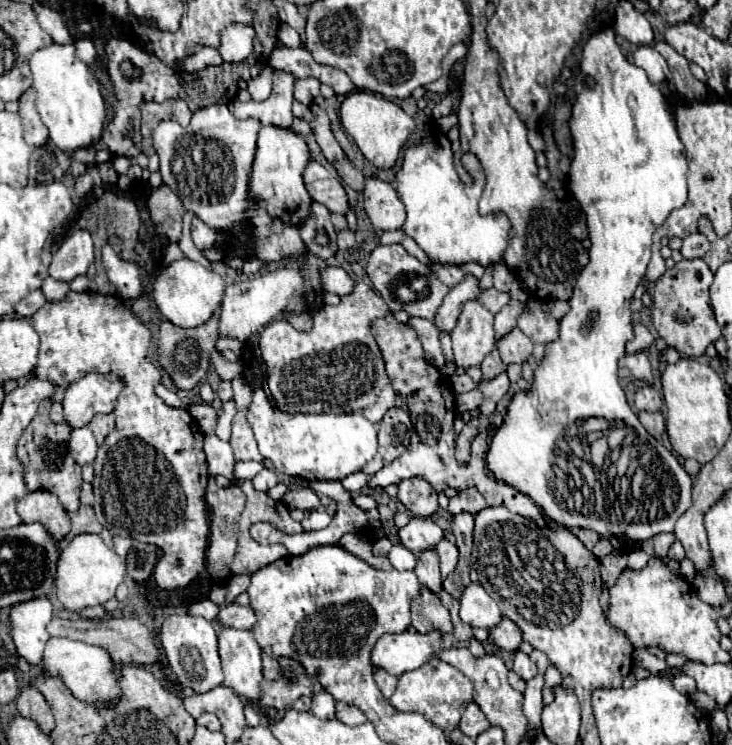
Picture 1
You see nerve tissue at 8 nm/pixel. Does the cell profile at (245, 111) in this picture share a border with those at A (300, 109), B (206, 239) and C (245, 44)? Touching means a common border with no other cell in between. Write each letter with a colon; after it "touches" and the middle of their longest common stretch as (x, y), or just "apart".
A: touches (291, 108)
B: apart
C: apart

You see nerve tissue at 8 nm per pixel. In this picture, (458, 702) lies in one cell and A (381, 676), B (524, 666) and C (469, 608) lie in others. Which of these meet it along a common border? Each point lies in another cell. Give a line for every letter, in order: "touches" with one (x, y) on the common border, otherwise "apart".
A: touches (395, 687)
B: apart
C: apart

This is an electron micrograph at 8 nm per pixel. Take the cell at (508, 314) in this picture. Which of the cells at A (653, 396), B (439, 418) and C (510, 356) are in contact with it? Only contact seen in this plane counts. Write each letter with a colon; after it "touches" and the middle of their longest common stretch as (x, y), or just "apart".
A: apart
B: apart
C: touches (506, 333)

